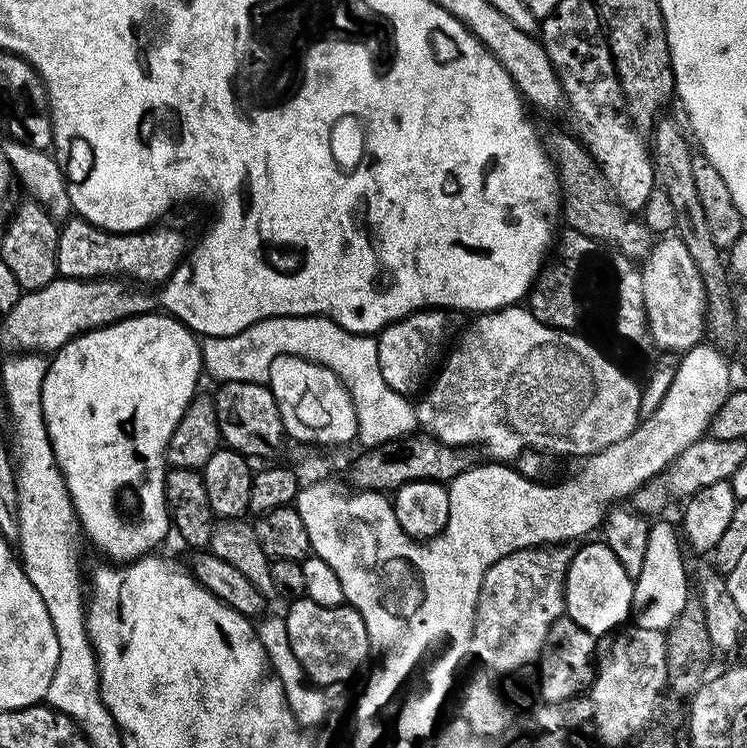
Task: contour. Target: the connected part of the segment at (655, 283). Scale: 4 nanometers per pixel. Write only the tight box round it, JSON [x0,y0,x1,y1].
[642,250,710,354]

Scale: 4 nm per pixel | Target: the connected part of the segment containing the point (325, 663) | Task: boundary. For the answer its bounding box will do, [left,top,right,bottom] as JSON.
[284,596,372,688]

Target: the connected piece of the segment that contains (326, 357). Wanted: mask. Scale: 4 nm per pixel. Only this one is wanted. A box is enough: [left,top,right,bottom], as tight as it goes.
[202,316,386,409]

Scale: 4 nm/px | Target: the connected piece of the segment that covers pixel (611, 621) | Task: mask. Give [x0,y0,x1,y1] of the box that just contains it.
[565,544,635,638]

